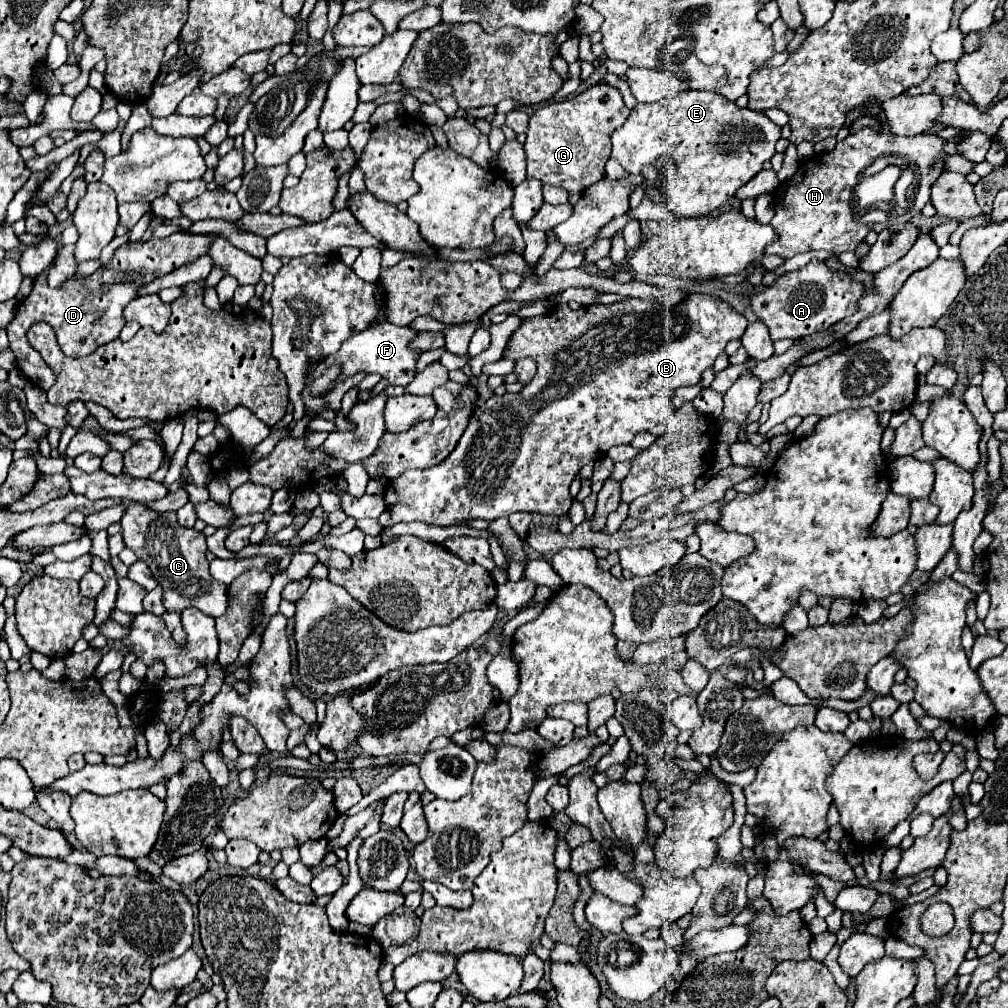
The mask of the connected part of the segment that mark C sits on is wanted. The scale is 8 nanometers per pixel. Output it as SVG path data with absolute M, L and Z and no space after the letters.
M130 502L126 506L126 512L120 520L122 524L122 536L126 546L138 556L138 560L144 560L148 564L148 568L152 570L154 578L158 580L158 584L164 588L164 608L168 612L182 612L186 608L198 608L204 614L218 618L224 614L226 606L228 606L228 598L226 598L226 584L216 582L210 572L208 572L208 560L204 558L206 554L206 536L202 532L196 532L194 528L184 528L178 524L176 520L176 512L156 512L150 510L138 502Z

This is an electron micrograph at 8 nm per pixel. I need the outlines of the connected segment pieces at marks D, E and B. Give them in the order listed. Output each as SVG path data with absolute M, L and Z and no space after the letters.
M176 232L164 240L148 240L144 244L128 242L116 250L114 260L106 268L100 268L98 272L94 272L90 278L84 278L84 280L70 278L58 290L46 284L46 274L40 274L34 280L34 288L30 296L20 302L16 316L8 326L8 340L10 340L12 352L16 354L16 366L30 378L32 384L40 386L42 390L50 390L56 382L56 372L44 362L40 352L36 352L32 344L26 340L26 332L36 322L46 322L54 328L60 350L68 358L88 356L96 352L98 346L104 346L118 338L122 326L126 324L122 310L136 296L136 290L142 284L148 284L154 278L180 268L182 264L196 260L200 254L204 254L206 246L210 246L210 238L214 238L214 234Z
M688 90L674 98L662 98L652 104L636 104L628 120L612 134L612 158L630 174L642 174L644 166L654 166L658 156L670 156L676 162L676 174L672 183L663 180L658 183L668 196L668 206L676 216L708 216L722 204L726 204L734 192L752 180L766 160L774 156L774 146L780 140L780 126L776 126L764 112L750 108L738 108L736 102L716 92Z
M690 294L686 296L678 306L670 308L662 302L650 302L650 300L640 300L640 298L628 298L616 304L608 304L608 306L582 306L578 310L570 310L568 304L558 304L558 308L540 314L540 316L532 316L526 318L522 322L520 328L514 330L514 334L510 336L506 348L504 348L504 356L512 358L512 360L520 360L520 358L534 358L538 364L538 372L532 378L530 384L526 384L518 394L504 394L504 396L492 396L488 398L484 404L480 402L476 406L476 410L470 416L470 424L464 430L458 446L452 450L452 454L446 458L446 462L432 466L430 470L406 470L404 474L400 474L398 478L390 480L386 492L384 492L384 500L388 506L388 512L392 514L390 524L396 522L412 522L412 520L420 520L426 524L438 524L438 526L452 526L458 524L462 520L468 518L484 518L484 520L496 520L502 516L508 516L512 512L518 510L526 510L526 512L542 512L542 514L556 514L562 516L570 510L572 504L572 496L570 496L570 482L574 480L574 476L580 472L582 466L586 466L588 462L596 462L600 458L606 456L606 452L612 446L618 444L630 444L634 434L640 430L648 430L654 436L664 434L666 430L666 418L674 412L672 408L672 398L676 396L676 390L682 386L696 386L702 380L702 372L706 368L710 368L714 364L714 360L718 358L718 354L724 352L724 346L730 340L740 340L740 336L744 334L748 326L748 320L736 312L728 302L708 296L708 294Z

